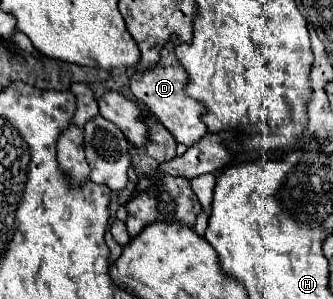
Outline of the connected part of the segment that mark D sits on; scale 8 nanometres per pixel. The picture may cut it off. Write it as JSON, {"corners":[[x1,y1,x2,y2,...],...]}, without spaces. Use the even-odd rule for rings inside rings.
{"corners":[[173,38,163,46,157,66,149,72,135,72,131,76,129,86,135,98,141,100,159,118,159,122,173,134,177,142,185,146,193,146,207,134,207,126,201,120,201,116,205,114,205,106,185,92,185,84,187,84,185,80,187,80,187,72,175,58,175,38]]}

